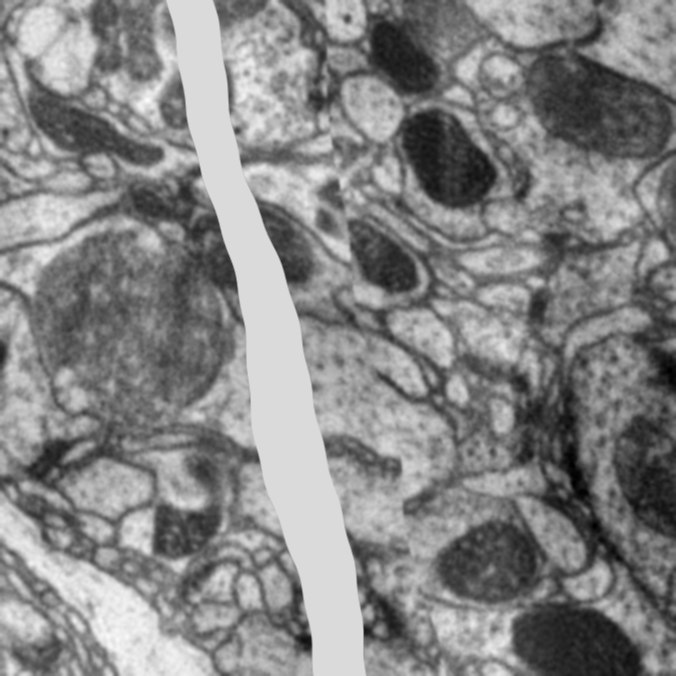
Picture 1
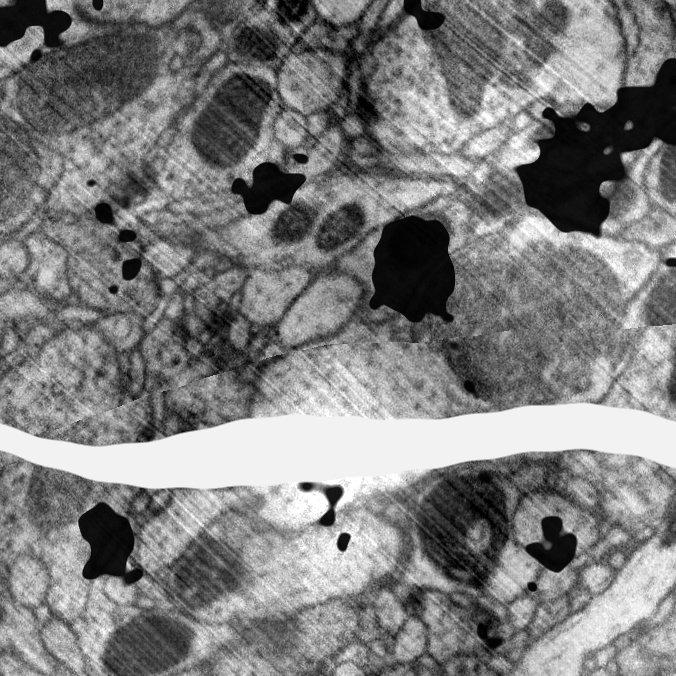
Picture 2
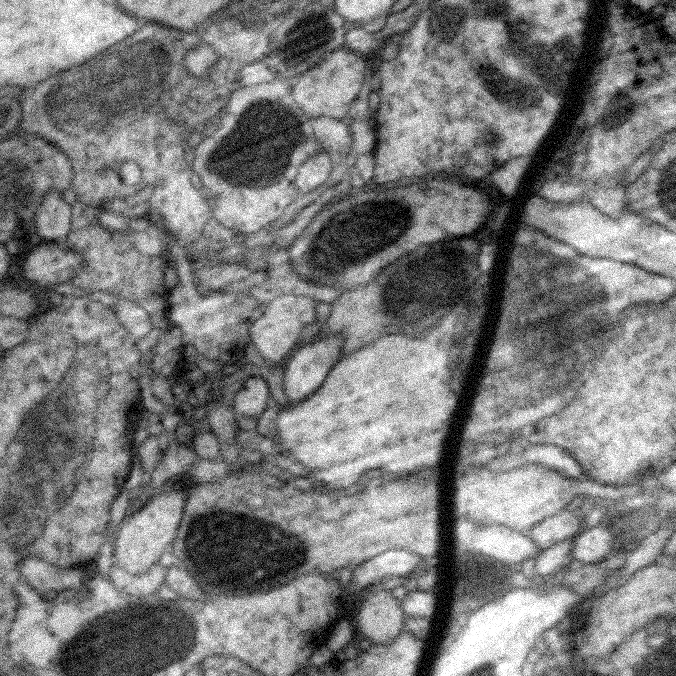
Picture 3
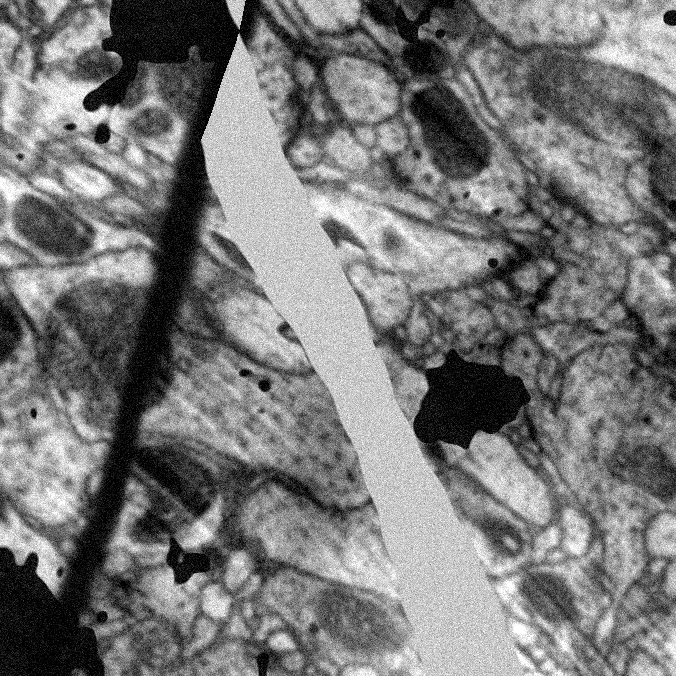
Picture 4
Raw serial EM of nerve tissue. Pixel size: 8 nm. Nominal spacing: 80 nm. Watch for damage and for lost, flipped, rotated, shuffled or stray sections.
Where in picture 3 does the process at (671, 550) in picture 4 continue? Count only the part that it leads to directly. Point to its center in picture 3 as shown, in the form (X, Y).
(42, 576)

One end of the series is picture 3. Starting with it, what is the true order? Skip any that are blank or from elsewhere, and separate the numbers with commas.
3, 1, 2, 4

